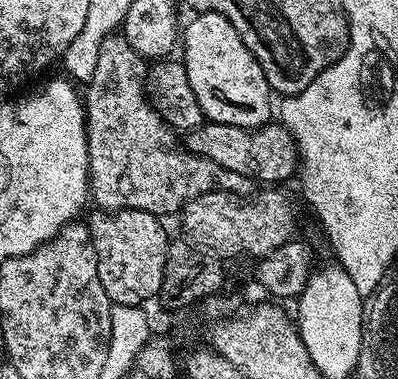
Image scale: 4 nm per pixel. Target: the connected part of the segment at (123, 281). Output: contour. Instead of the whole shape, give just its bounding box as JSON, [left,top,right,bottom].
[87,210,170,306]

